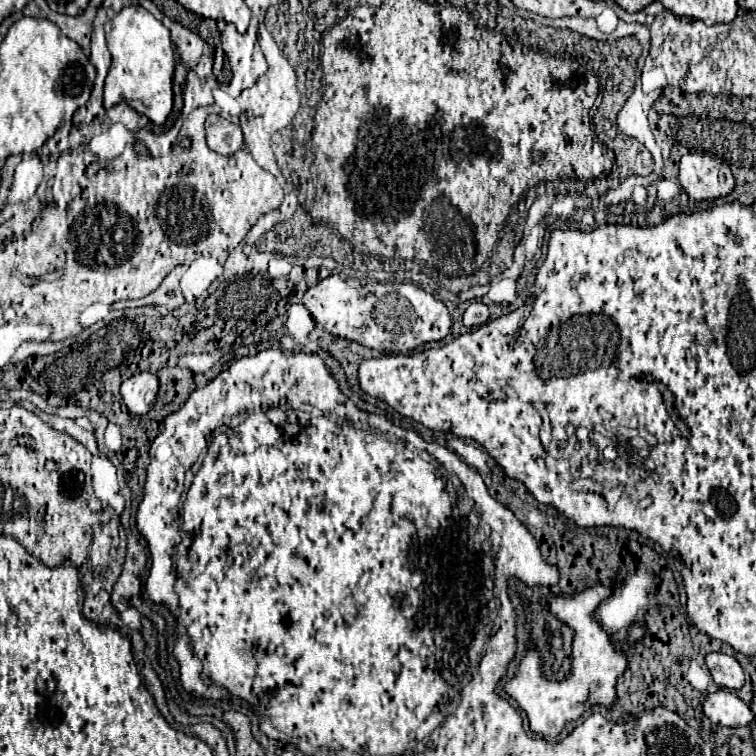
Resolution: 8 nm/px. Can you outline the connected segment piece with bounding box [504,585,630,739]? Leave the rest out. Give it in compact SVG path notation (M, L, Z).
M590 585L582 593L574 593L572 597L550 597L544 603L550 607L550 611L570 625L574 629L574 645L572 645L572 671L570 675L562 681L546 681L542 677L542 667L540 667L540 655L538 651L528 651L528 655L522 659L518 673L514 679L506 683L506 693L514 697L520 707L526 711L530 719L530 729L542 737L556 737L558 729L562 729L564 723L576 721L586 709L590 709L594 703L602 705L612 705L616 697L616 681L620 673L624 673L628 665L628 655L630 649L626 651L616 651L614 645L610 643L606 631L594 621L594 609L596 605L602 603L610 595L610 589L604 585Z

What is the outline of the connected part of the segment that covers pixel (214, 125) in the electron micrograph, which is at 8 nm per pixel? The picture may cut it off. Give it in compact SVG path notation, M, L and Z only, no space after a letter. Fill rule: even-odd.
M208 115L206 119L206 143L220 155L234 155L242 145L242 129L220 115Z

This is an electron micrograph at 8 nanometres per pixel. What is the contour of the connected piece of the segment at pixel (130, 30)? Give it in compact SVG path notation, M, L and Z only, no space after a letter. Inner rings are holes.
M124 7L114 19L106 23L106 41L112 53L112 65L104 85L104 107L128 103L152 123L164 123L172 111L172 75L175 70L175 53L170 31L144 7Z

